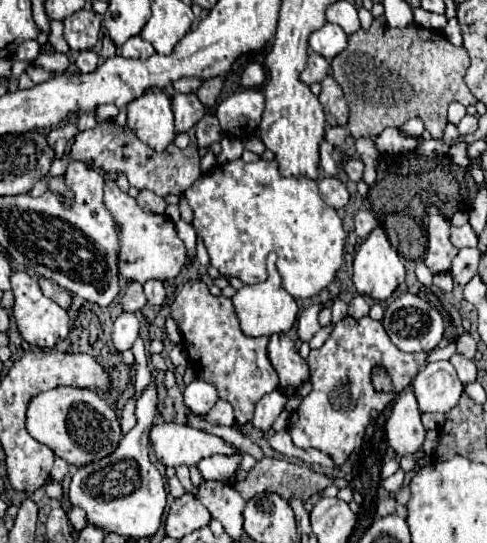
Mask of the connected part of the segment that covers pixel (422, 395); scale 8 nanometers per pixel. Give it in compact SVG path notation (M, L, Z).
M442 360L426 364L426 368L416 374L412 390L416 394L420 412L446 414L458 404L464 392L464 384L460 384L454 366Z

